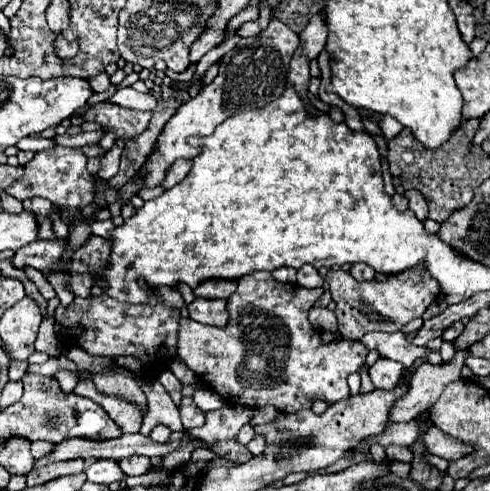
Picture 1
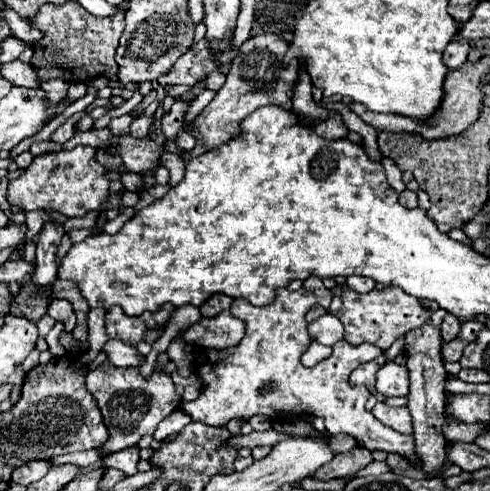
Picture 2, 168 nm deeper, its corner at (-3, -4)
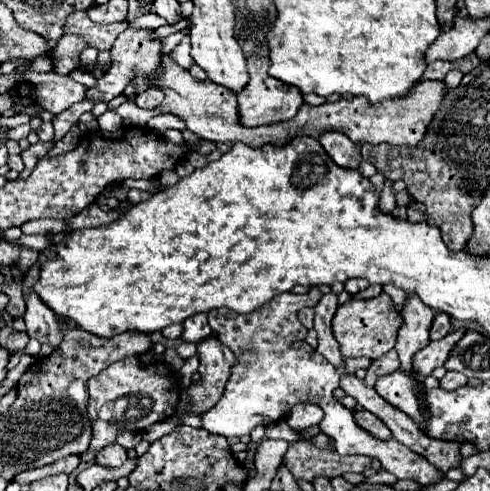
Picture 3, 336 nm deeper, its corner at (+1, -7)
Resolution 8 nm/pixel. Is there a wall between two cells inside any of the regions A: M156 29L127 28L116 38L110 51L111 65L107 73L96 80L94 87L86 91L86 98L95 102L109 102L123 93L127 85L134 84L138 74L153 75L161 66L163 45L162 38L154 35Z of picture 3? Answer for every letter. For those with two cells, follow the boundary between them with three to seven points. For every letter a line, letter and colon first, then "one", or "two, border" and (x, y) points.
A: one

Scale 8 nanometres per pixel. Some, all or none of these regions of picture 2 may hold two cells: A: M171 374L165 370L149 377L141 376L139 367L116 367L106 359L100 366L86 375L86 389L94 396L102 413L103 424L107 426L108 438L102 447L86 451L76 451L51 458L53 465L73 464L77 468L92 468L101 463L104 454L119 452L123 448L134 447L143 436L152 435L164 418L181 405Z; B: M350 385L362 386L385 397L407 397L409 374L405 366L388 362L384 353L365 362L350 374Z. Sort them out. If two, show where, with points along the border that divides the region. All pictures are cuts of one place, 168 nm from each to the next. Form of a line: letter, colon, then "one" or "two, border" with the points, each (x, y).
A: one
B: two, border (388, 362), (384, 363), (375, 373), (375, 391)

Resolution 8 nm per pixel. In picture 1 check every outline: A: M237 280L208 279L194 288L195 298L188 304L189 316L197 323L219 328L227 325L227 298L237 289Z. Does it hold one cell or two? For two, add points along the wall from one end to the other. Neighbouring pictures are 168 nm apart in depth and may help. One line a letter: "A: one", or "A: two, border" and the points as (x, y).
A: two, border (196, 297), (223, 298), (225, 300)

